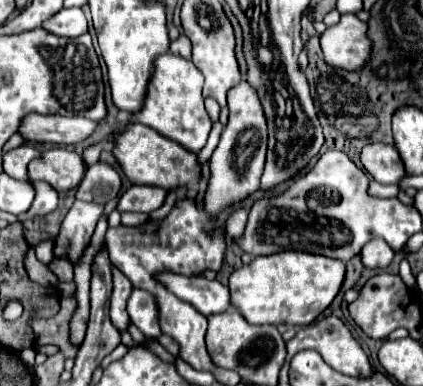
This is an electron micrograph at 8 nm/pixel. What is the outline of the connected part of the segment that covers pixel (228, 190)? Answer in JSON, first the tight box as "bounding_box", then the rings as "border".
{"bounding_box":[204,81,266,219],"border":[[[240,81],[228,91],[228,109],[228,123],[224,125],[220,143],[210,159],[210,177],[204,193],[204,213],[210,219],[216,219],[224,209],[246,201],[254,191],[258,191],[266,159],[266,119],[260,99],[248,81]]]}

